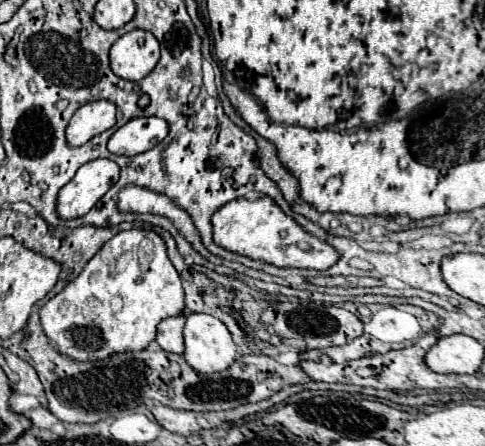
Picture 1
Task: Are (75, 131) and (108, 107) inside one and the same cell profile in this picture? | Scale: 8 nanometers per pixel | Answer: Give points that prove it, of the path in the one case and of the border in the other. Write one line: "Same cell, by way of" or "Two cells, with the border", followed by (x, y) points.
Same cell, by way of (96, 113)

